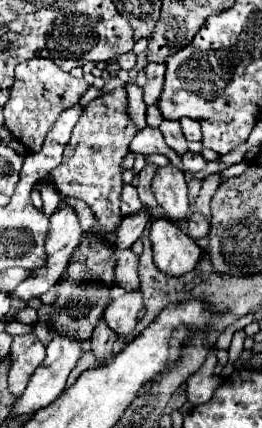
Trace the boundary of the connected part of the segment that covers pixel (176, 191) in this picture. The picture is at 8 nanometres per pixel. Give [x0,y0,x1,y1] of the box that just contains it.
[151,166,189,222]

